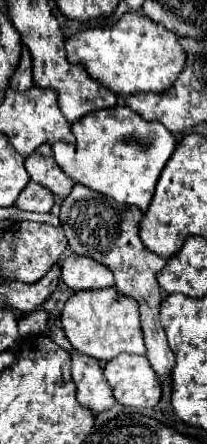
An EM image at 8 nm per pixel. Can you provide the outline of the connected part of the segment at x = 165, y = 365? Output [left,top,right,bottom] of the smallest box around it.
[60,186,174,382]

